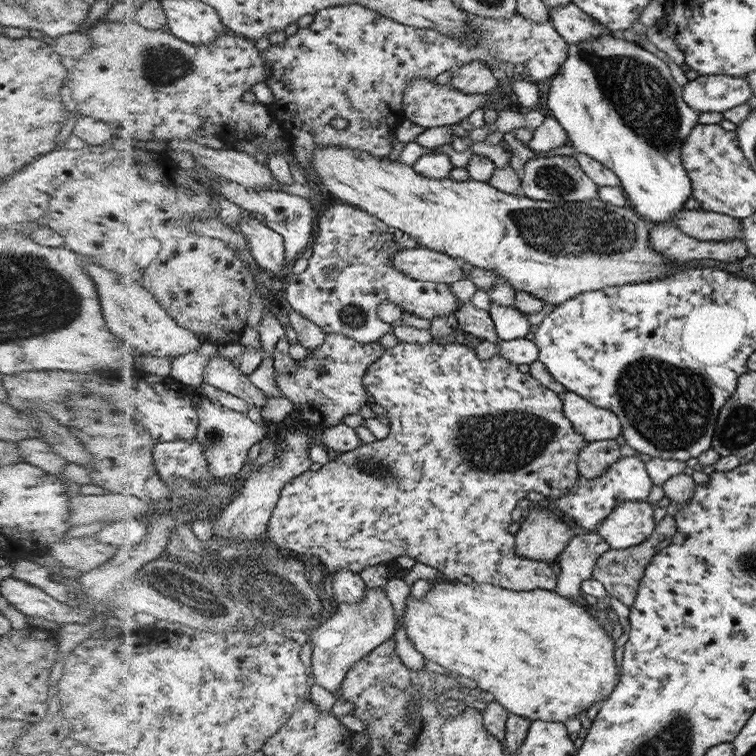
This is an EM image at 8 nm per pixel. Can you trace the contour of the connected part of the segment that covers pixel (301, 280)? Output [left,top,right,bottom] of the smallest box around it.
[287,205,462,344]

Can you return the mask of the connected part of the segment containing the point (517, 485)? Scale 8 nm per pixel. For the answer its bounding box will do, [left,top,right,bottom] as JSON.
[268,343,588,592]

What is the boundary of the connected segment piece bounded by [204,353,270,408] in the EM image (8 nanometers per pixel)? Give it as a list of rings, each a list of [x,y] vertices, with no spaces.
[[[219,353],[206,366],[204,381],[217,388],[243,398],[249,404],[264,408],[268,404],[268,394],[250,380],[250,375],[234,366],[232,361]]]

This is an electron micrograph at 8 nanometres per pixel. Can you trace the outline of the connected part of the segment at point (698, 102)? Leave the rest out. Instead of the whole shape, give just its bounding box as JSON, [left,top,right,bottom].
[684,76,752,113]

